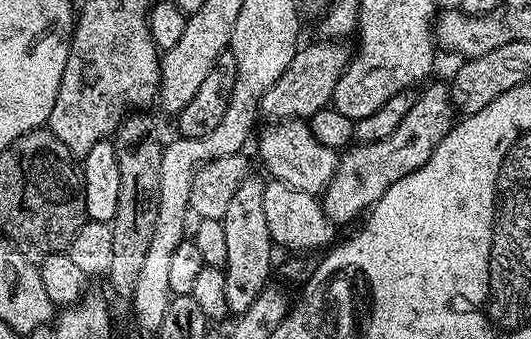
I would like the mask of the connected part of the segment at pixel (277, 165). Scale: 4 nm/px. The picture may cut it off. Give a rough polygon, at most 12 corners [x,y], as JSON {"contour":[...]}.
{"contour":[[288,119],[258,139],[270,179],[321,196],[339,152]]}

